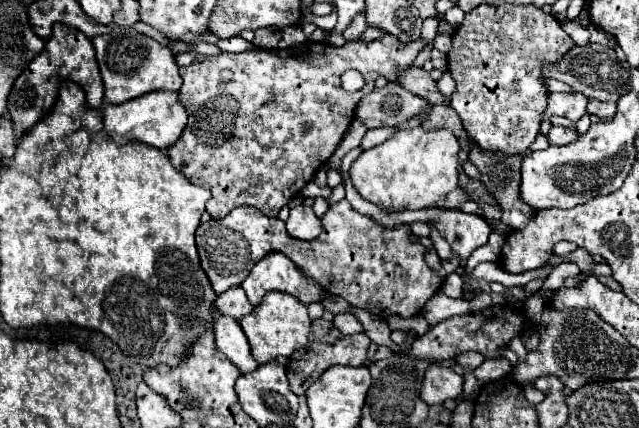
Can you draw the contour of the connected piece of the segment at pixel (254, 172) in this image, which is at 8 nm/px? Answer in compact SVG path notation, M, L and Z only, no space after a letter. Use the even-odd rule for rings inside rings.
M384 35L374 41L346 43L342 47L306 41L298 47L222 53L194 61L192 65L180 67L180 77L184 79L180 101L186 107L188 123L180 139L168 149L168 157L190 183L208 187L212 199L206 203L206 211L214 219L224 219L240 205L250 205L268 217L276 217L278 211L312 181L316 169L334 155L354 119L358 101L374 89L378 75L386 75L388 81L394 81L398 67L412 65L422 49L422 39L402 43L396 35ZM346 69L356 69L364 75L366 85L360 91L348 93L342 89L340 75Z

